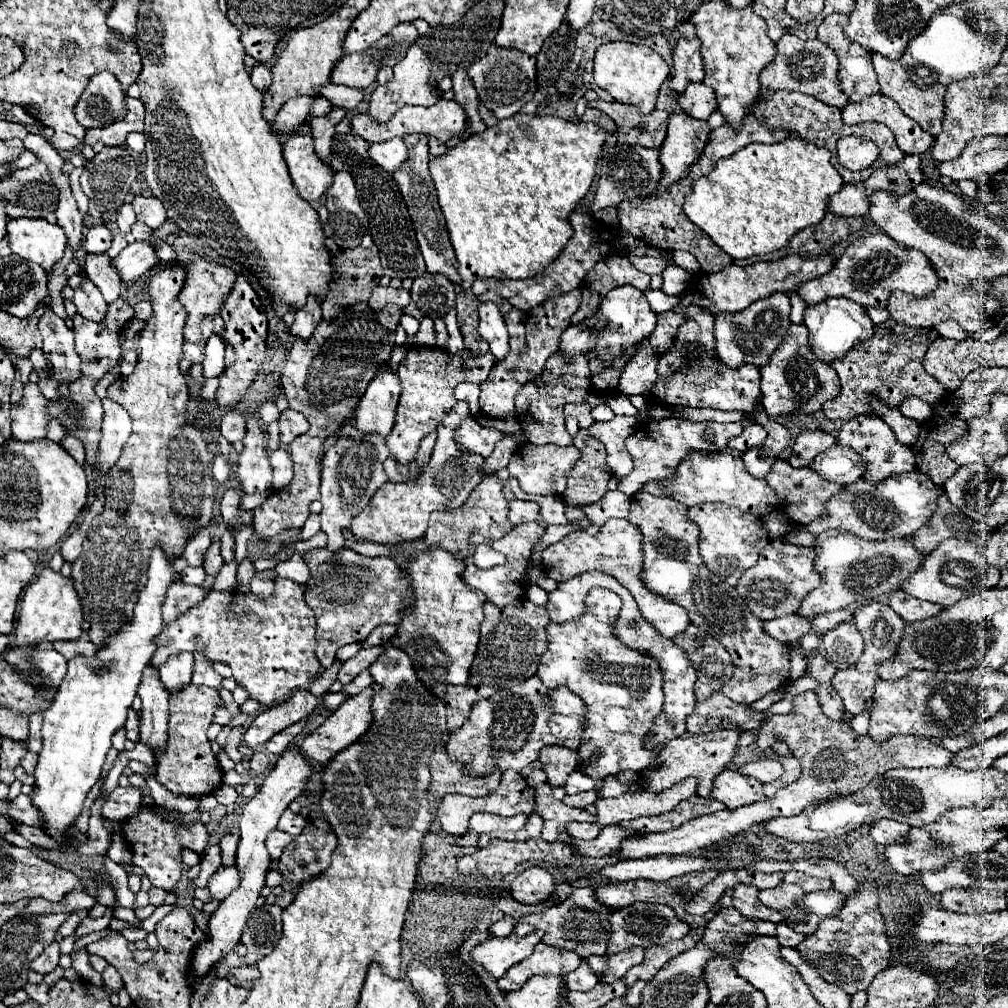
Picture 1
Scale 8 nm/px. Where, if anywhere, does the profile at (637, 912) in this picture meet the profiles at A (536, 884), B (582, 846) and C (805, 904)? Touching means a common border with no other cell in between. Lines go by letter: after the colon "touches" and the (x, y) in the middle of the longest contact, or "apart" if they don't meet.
A: apart
B: apart
C: apart

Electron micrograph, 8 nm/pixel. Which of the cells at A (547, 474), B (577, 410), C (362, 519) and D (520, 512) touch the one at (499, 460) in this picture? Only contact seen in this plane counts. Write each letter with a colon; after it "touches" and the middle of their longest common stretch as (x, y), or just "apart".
A: touches (510, 458)
B: apart
C: touches (485, 469)
D: apart

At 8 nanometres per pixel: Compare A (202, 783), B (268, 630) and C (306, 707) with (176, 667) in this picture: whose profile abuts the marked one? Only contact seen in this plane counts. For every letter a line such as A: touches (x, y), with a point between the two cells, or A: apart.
A: touches (180, 688)
B: touches (176, 654)
C: apart

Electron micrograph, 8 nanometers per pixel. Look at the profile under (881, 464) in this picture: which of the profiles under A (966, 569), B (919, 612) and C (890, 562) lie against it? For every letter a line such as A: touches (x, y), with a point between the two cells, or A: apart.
A: apart
B: apart
C: apart

